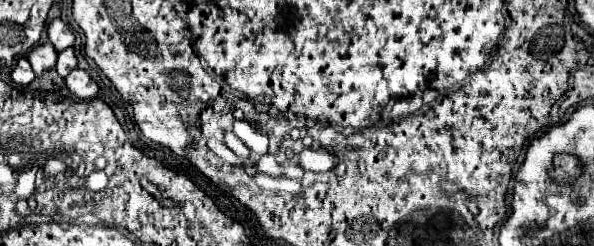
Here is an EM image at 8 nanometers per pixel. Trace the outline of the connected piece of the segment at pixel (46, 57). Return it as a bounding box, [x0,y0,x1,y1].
[27,43,57,75]

